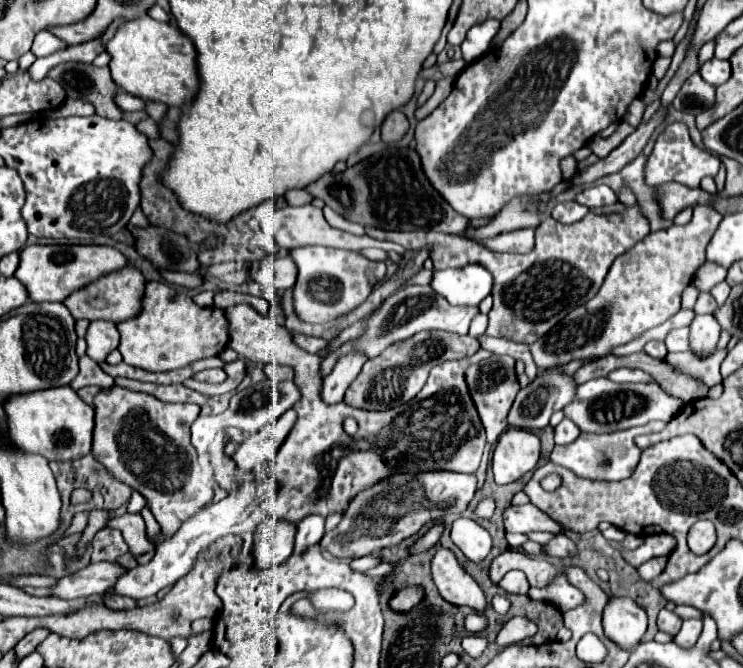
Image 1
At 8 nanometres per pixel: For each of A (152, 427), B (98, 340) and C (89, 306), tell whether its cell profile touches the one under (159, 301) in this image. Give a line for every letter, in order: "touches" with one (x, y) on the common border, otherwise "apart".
A: apart
B: touches (119, 336)
C: touches (140, 306)

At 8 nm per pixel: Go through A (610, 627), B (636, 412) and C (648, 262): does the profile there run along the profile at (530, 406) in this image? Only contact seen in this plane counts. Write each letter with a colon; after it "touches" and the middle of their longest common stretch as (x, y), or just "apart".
A: apart
B: touches (572, 399)
C: touches (548, 369)

